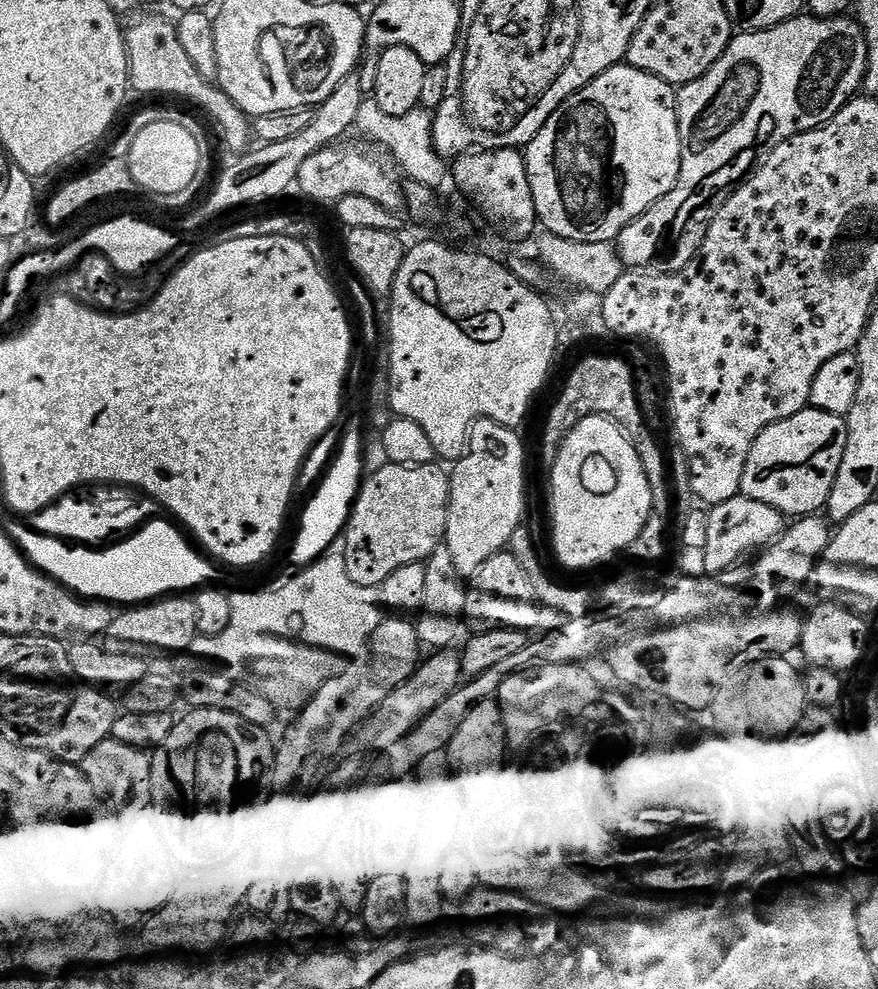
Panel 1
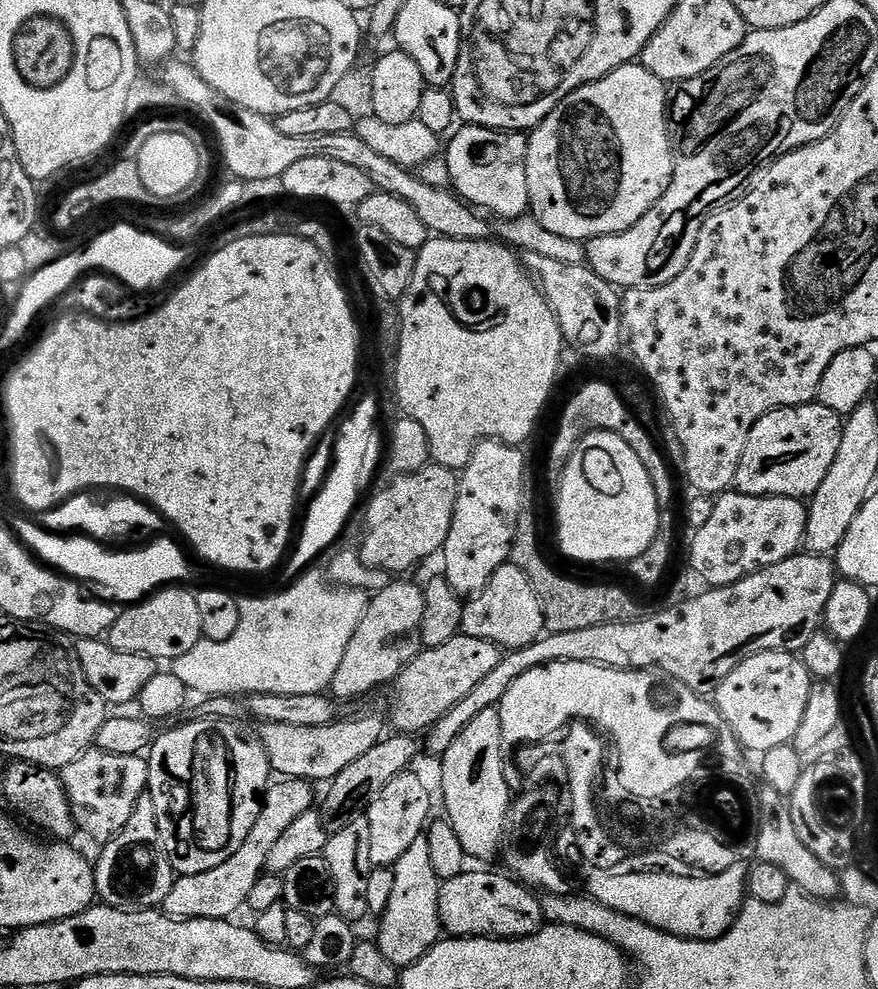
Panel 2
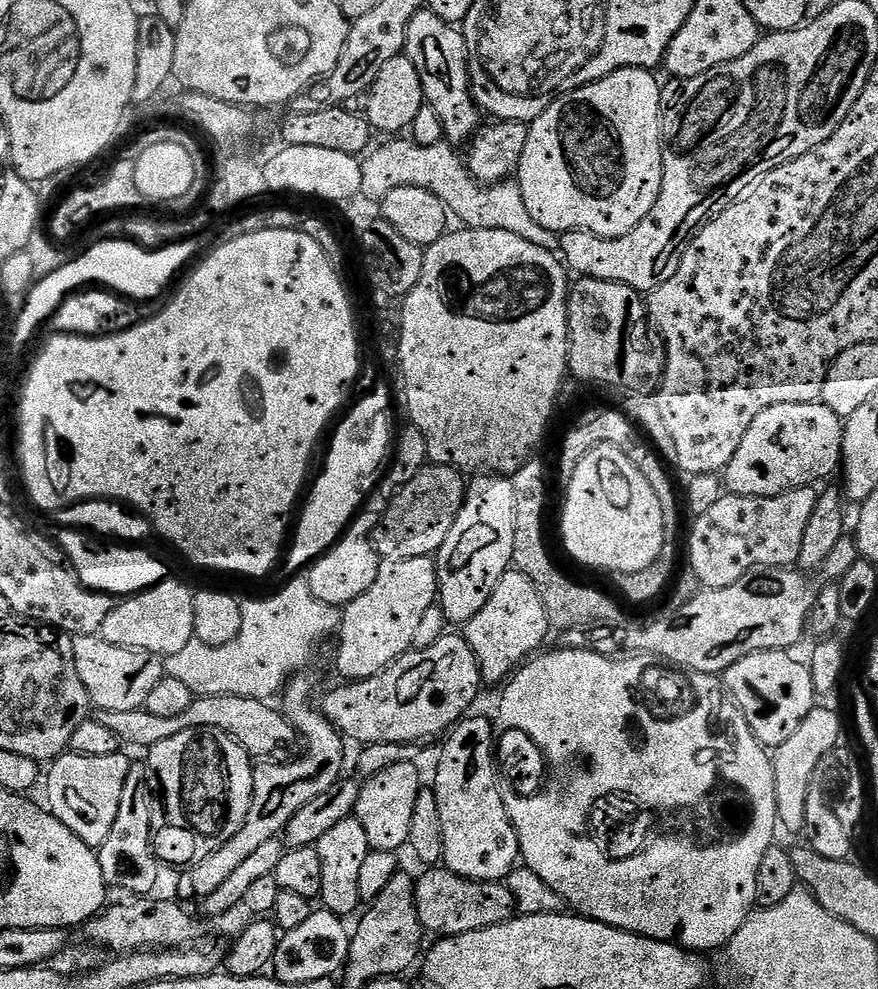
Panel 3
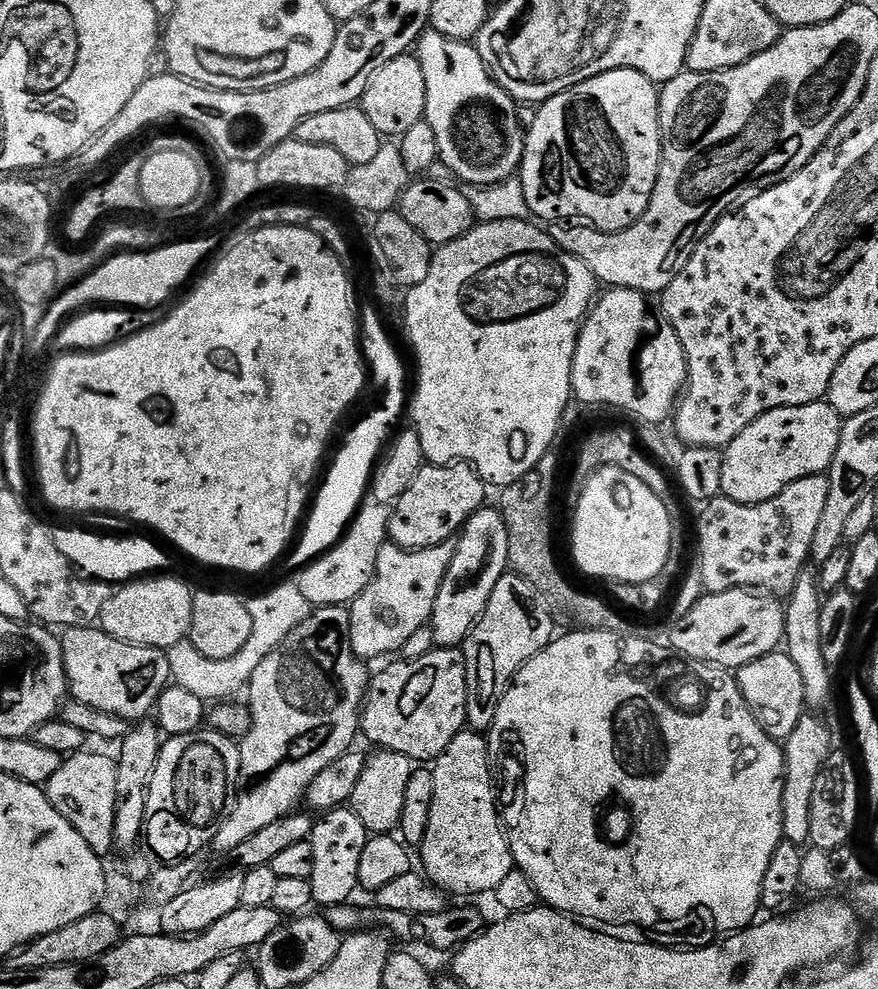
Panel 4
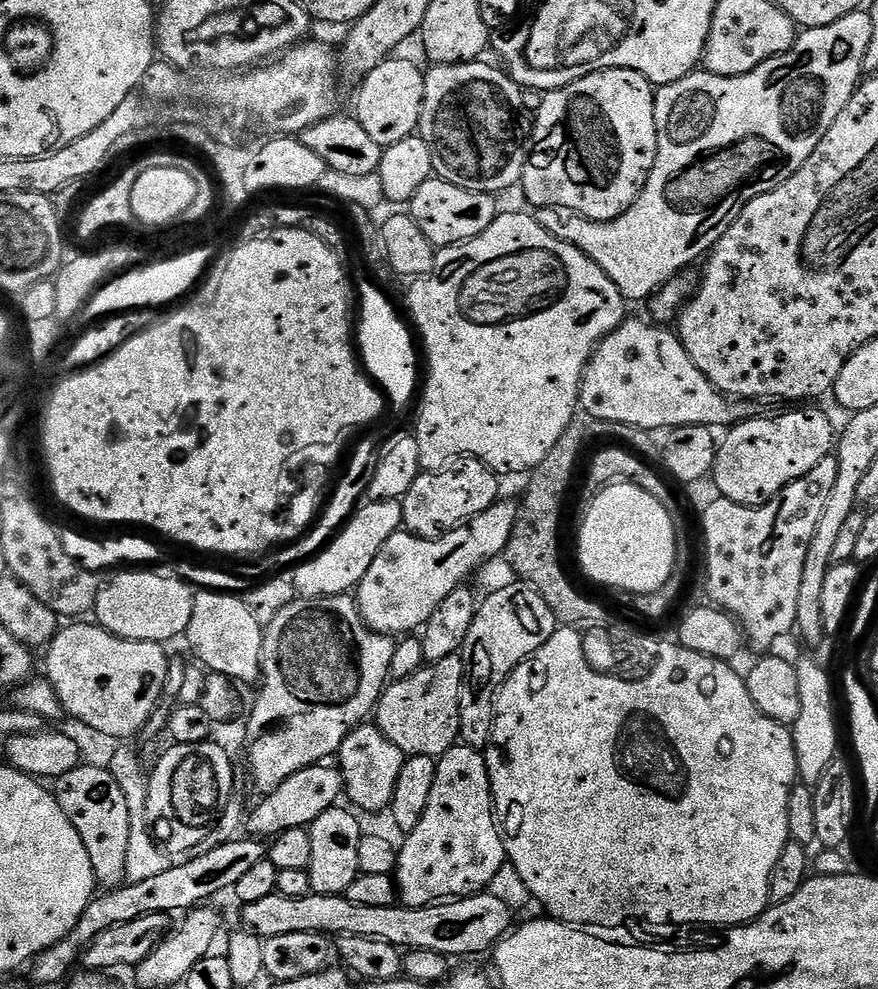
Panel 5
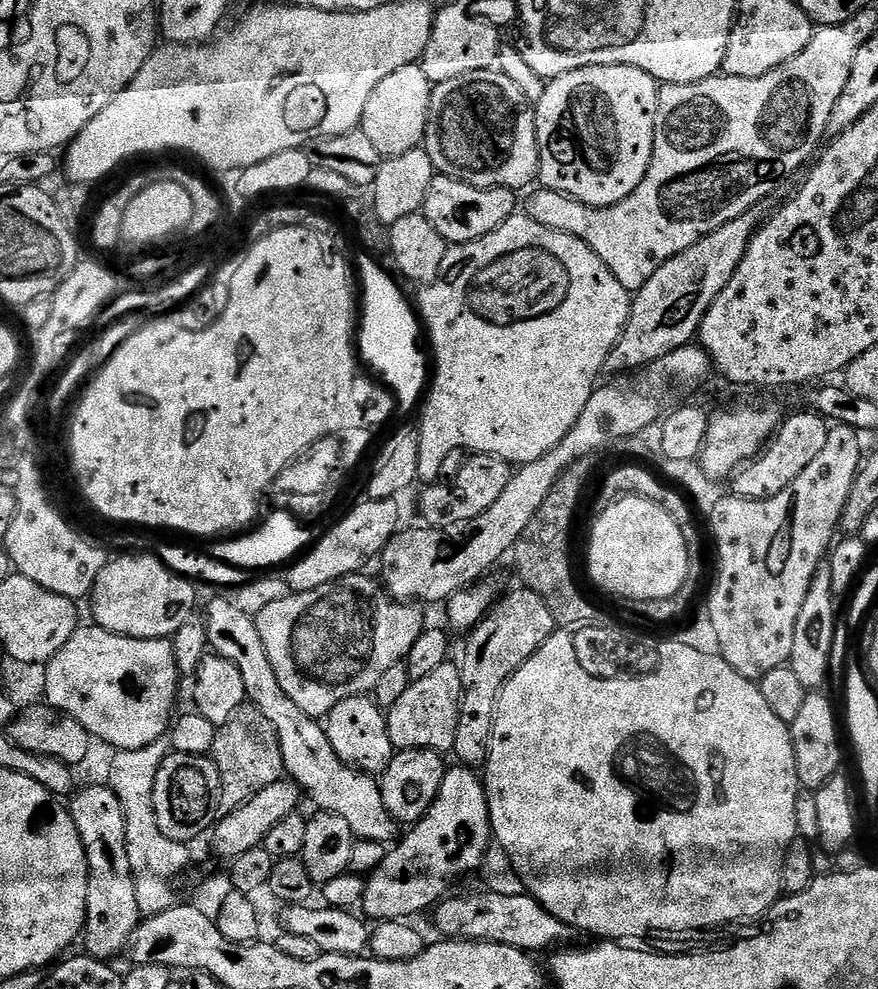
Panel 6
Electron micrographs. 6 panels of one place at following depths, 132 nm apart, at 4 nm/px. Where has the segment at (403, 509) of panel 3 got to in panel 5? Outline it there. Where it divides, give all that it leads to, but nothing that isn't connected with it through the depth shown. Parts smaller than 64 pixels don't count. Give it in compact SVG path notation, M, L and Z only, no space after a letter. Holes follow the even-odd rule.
M461 459L444 469L443 472L421 471L420 476L406 490L403 498L403 527L413 536L421 536L427 540L437 540L442 530L451 530L478 514L482 514L491 504L501 499L501 477L485 466L480 460Z

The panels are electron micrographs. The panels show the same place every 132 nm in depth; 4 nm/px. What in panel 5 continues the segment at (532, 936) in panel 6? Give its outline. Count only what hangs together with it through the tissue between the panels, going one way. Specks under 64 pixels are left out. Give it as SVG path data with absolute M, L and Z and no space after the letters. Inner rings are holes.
M312 892L302 898L286 898L279 894L243 905L243 927L268 940L276 935L323 933L328 938L357 936L390 942L401 950L430 950L449 958L487 953L508 935L513 927L513 909L487 894L462 896L427 908L390 906L354 906L347 895L327 896Z

